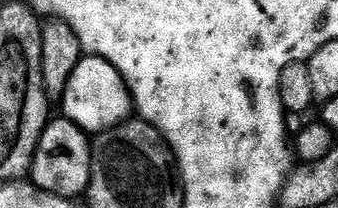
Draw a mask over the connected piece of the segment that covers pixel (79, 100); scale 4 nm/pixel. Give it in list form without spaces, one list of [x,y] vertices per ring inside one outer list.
[[[87,55],[80,59],[68,79],[61,102],[63,102],[62,114],[72,123],[76,123],[82,131],[88,133],[107,131],[110,127],[111,130],[118,128],[119,124],[124,122],[133,111],[131,92],[127,89],[127,82],[121,77],[121,73],[117,73],[112,63],[97,55]]]

